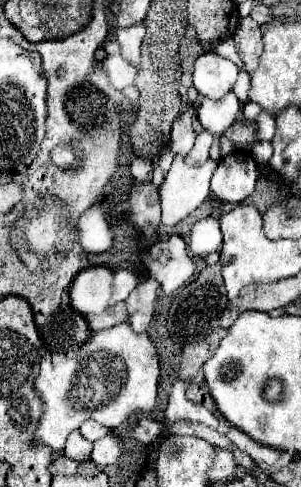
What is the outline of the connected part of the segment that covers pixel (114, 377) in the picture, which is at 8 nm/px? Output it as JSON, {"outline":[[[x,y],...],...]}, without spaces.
{"outline":[[[129,323],[93,333],[83,347],[71,353],[53,353],[41,361],[35,387],[45,403],[45,411],[35,439],[53,451],[61,451],[67,435],[87,419],[115,429],[127,423],[131,415],[147,413],[155,407],[157,383],[159,359],[147,333],[135,333]]]}

